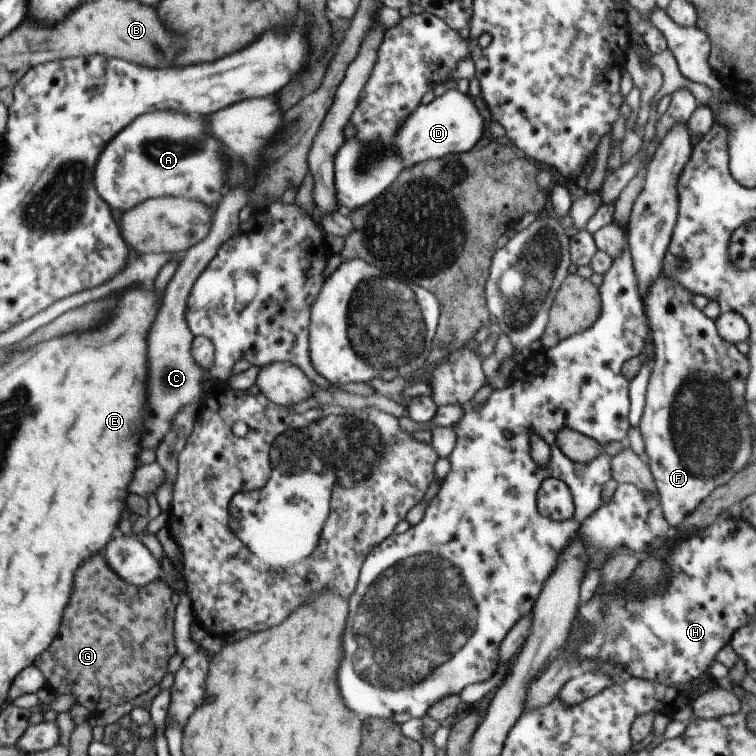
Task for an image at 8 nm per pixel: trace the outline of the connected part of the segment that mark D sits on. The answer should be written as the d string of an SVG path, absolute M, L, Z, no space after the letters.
M449 89L431 103L420 103L416 110L405 118L393 140L404 166L410 168L412 165L438 159L452 152L468 152L474 145L478 145L484 132L484 123L468 94L458 89Z

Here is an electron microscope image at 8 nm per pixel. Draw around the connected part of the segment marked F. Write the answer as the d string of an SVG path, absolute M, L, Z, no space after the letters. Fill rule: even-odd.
M662 271L652 281L649 289L643 296L644 312L649 322L650 338L653 343L653 362L652 374L647 386L646 404L640 419L640 430L643 436L645 450L647 454L647 465L653 474L657 486L657 494L662 508L662 514L665 516L667 523L672 531L676 530L681 525L688 515L691 515L698 505L716 488L726 484L738 471L744 469L750 454L752 452L751 425L749 424L749 414L747 413L745 403L745 390L747 378L750 372L749 360L746 355L738 351L735 344L725 341L719 334L715 325L715 320L706 316L703 311L698 309L692 300L694 295L687 291L676 279L670 278Z

